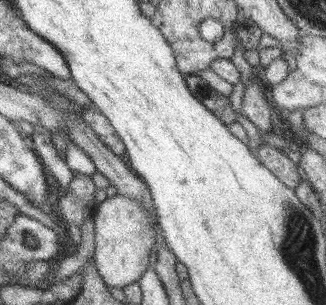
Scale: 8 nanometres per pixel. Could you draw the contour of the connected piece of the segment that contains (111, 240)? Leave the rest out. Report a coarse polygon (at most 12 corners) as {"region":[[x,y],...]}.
{"region":[[121,194],[96,205],[94,263],[108,288],[137,283],[156,231]]}

